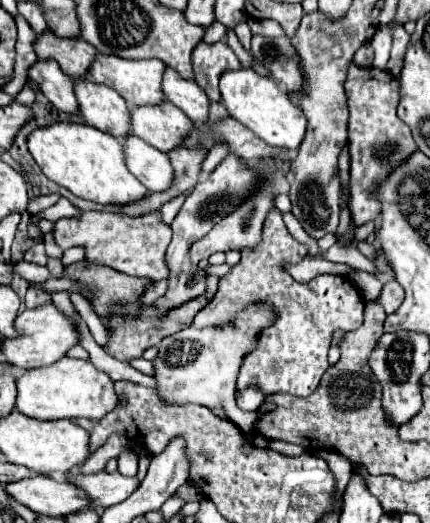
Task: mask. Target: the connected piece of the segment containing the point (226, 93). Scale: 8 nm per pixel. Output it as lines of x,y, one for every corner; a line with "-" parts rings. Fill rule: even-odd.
251,68
227,70
219,78
219,90
229,116
233,116
243,126
247,126
255,136
263,138
263,142
289,150
299,148
305,134
307,118
301,108
289,102
287,94
273,80
269,80
267,76
259,76

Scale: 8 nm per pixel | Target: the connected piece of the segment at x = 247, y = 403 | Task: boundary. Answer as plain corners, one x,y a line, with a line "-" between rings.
257,388
241,390
241,392
237,394
237,406
239,406
241,410
245,410
245,412
257,412
265,396
267,396
267,394
261,392
261,390
257,390

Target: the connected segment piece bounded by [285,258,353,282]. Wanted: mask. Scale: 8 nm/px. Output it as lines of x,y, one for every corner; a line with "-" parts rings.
305,258
299,264
287,264
285,266
287,272
297,280
297,282
309,282
311,278
315,278
317,274
339,274
339,276
347,276
353,268
347,264
335,264
335,262
327,262
323,258

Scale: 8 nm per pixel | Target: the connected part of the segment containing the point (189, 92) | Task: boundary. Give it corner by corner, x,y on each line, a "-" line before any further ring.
167,66
163,72
163,94
179,110
183,110
193,122
207,122
209,98
197,86
195,80
185,80

